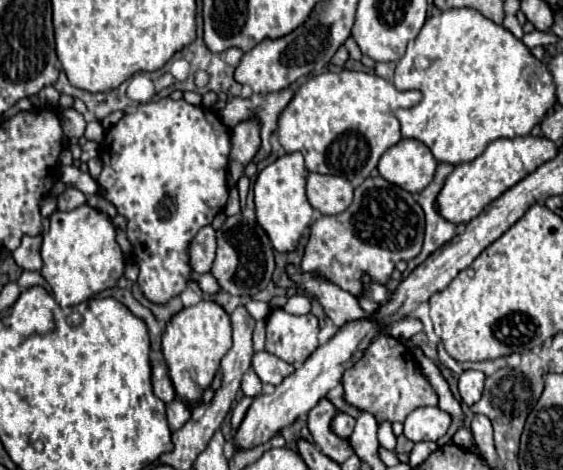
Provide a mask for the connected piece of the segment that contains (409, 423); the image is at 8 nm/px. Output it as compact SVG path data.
M420 407L414 409L404 421L404 435L418 441L438 441L450 427L450 415L438 407Z

